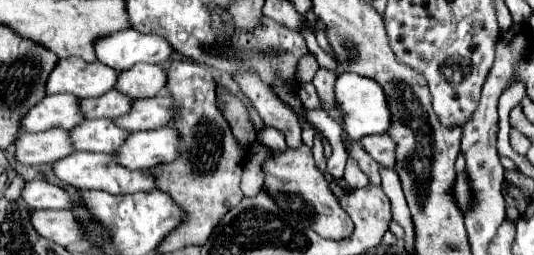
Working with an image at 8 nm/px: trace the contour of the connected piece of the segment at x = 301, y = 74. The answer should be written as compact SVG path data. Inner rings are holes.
M304 55L300 61L298 61L298 75L296 75L296 81L304 83L304 81L312 81L314 73L318 71L318 61L314 55Z

